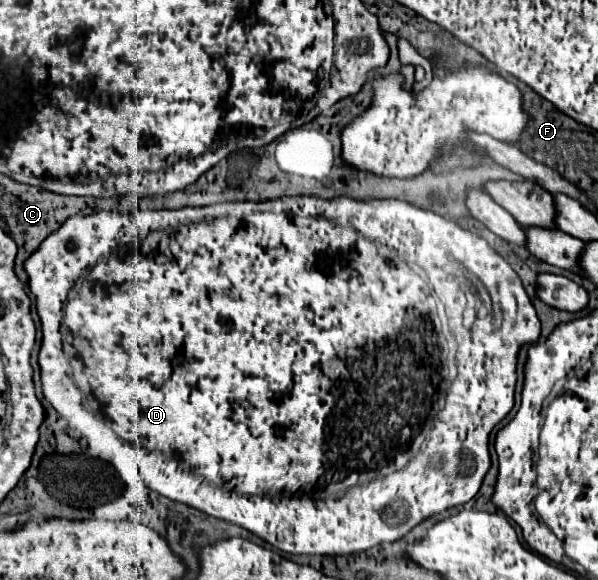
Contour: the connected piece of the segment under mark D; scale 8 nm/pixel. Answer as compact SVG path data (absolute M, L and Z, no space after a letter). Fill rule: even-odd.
M283 196L283 198L277 198L277 208L275 208L275 202L221 202L221 204L215 204L215 206L201 206L201 208L195 208L195 206L185 206L185 208L179 208L179 210L145 210L141 212L137 210L135 214L135 226L133 226L133 214L121 214L121 212L107 212L107 210L101 210L101 212L95 212L95 214L89 214L89 216L83 216L83 214L75 214L71 218L67 218L59 230L51 232L43 242L41 242L41 248L37 248L27 260L25 260L25 272L29 276L29 288L31 292L35 294L35 302L37 302L37 314L41 318L41 328L43 328L43 342L41 342L41 350L39 350L39 366L41 366L41 384L43 384L43 394L45 398L53 404L53 408L67 420L67 370L71 370L71 378L73 382L77 384L77 388L81 388L81 392L91 398L97 408L103 412L103 420L109 424L109 428L123 440L131 442L133 446L141 448L143 450L143 456L141 456L141 464L139 464L139 470L141 470L141 476L145 478L145 484L149 490L153 492L159 492L161 496L167 496L171 500L177 500L177 502L183 502L183 504L189 504L205 514L211 514L215 516L217 512L233 512L233 520L229 520L231 524L237 524L249 532L253 532L255 536L259 536L261 540L269 542L271 546L275 546L277 550L281 552L287 552L287 554L327 554L327 556L337 556L337 554L355 554L355 552L365 552L373 546L379 546L379 544L385 544L385 542L395 542L399 538L403 538L405 534L409 534L417 524L421 524L425 518L433 516L433 514L439 514L451 506L459 506L459 504L465 504L469 502L481 488L481 482L491 466L491 454L489 454L489 434L491 430L495 428L495 424L499 424L507 414L509 410L513 408L513 392L515 392L515 382L517 382L517 352L519 352L519 346L525 344L525 342L535 342L539 338L539 332L541 332L541 326L539 326L539 318L535 314L535 308L529 300L529 296L525 294L523 290L523 284L521 284L521 278L515 274L515 270L503 260L503 256L499 256L481 236L477 236L475 232L469 232L467 228L459 226L457 222L453 222L451 218L445 218L433 210L427 210L427 208L419 208L415 204L409 204L405 200L395 200L395 198L383 198L383 200L357 200L357 198L349 198L349 196L337 196L337 198L331 198L331 200L325 200L325 198L319 198L319 196ZM225 206L239 206L237 214L231 214L231 212L225 212ZM185 212L203 212L205 214L213 214L213 218L197 218L197 220L189 220L185 216ZM453 262L457 262L459 266L463 266L467 272L475 274L483 286L487 288L491 300L493 300L493 308L495 308L495 316L493 318L487 318L485 322L475 322L471 328L463 324L463 310L465 310L465 294L461 290L453 290L453 282L449 282L449 274L455 272L453 270ZM81 276L81 286L77 290L77 294L73 292L67 300L65 300L65 294L69 292L69 288L73 286L73 282ZM135 308L141 308L141 316L137 316ZM135 318L143 318L143 324L133 324ZM59 326L61 326L61 332L63 332L63 348L71 348L73 356L71 358L65 358L63 352L61 352L61 332L59 332ZM437 370L437 392L435 392L435 384L433 384L433 374ZM433 440L433 448L425 448L427 442Z

